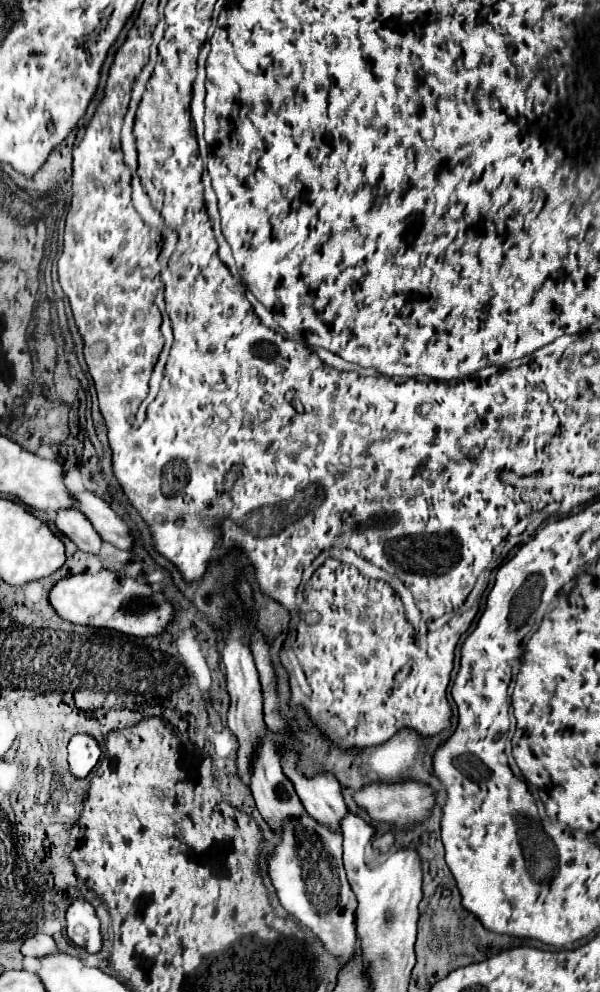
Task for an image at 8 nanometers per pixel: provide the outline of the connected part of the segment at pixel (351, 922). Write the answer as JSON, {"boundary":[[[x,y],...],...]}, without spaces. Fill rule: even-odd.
{"boundary":[[[308,813],[300,815],[298,819],[284,819],[278,835],[280,841],[268,853],[268,875],[282,907],[302,925],[312,929],[324,947],[332,955],[340,957],[342,963],[346,963],[352,957],[356,945],[356,895],[352,895],[352,887],[346,879],[342,863],[342,835],[330,827],[324,827],[322,823],[316,823],[316,819],[312,819]]]}

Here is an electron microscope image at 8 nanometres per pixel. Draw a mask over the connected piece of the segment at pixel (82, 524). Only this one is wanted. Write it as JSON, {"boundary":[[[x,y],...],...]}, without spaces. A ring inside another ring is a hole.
{"boundary":[[[62,509],[56,515],[56,527],[70,537],[80,551],[84,553],[92,553],[92,555],[100,555],[102,553],[102,543],[100,535],[96,535],[96,529],[88,523],[88,519],[84,519],[84,515],[80,515],[80,511],[76,509]]]}

